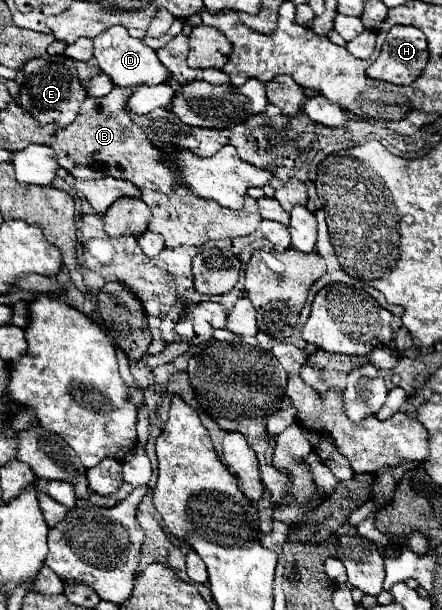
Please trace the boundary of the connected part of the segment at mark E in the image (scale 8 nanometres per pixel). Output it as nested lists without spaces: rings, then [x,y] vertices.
[[[47,55],[47,57],[31,59],[23,67],[23,75],[25,75],[25,81],[17,97],[19,107],[23,107],[31,117],[35,117],[39,125],[55,123],[59,127],[67,127],[77,115],[79,103],[87,97],[85,89],[79,85],[75,61],[69,57],[61,57],[61,55],[53,55],[53,57]]]

